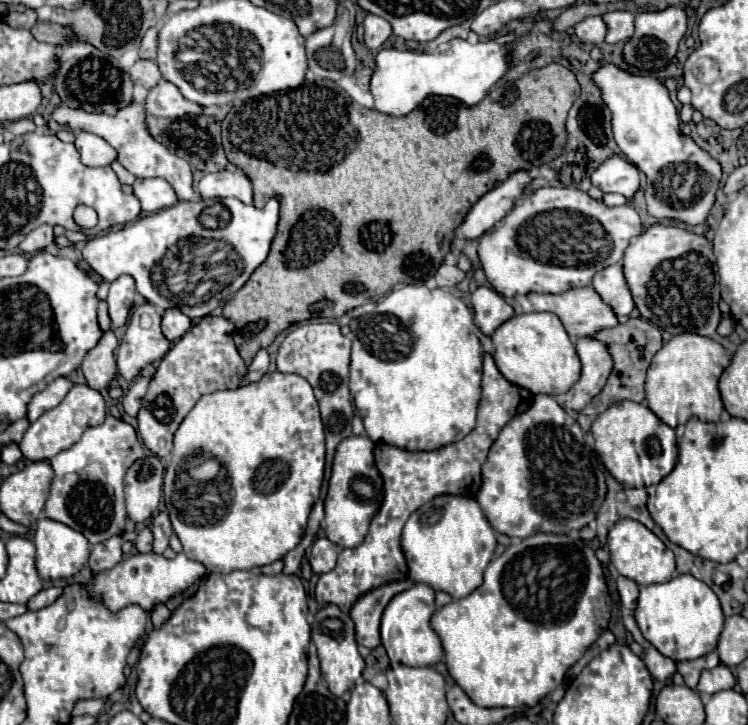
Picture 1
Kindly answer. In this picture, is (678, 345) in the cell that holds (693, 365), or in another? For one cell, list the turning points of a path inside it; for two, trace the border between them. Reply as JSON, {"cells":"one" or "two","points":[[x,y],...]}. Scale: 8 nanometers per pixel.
{"cells":"one","points":[[685,355]]}

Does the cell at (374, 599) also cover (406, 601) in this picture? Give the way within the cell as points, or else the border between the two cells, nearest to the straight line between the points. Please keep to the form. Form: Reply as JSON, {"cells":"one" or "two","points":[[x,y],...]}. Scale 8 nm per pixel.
{"cells":"two","points":[[383,615],[387,604],[397,594],[408,590],[416,583]]}

